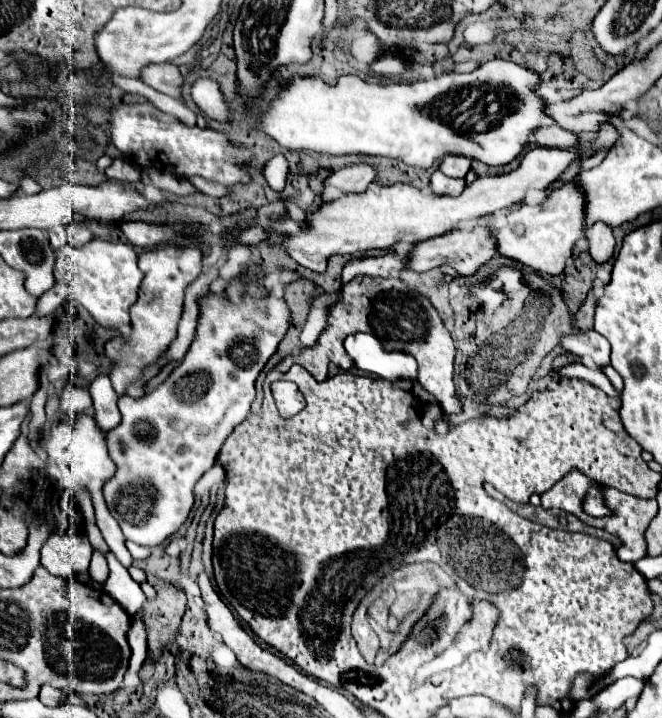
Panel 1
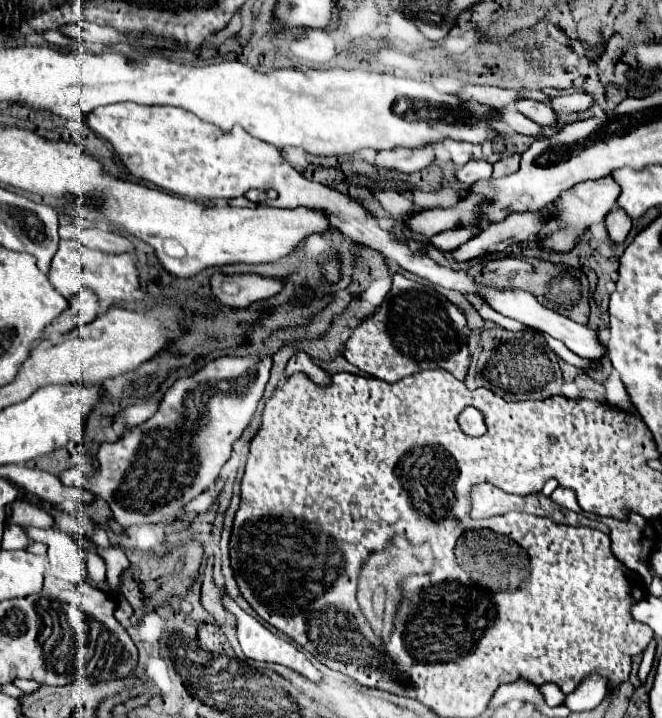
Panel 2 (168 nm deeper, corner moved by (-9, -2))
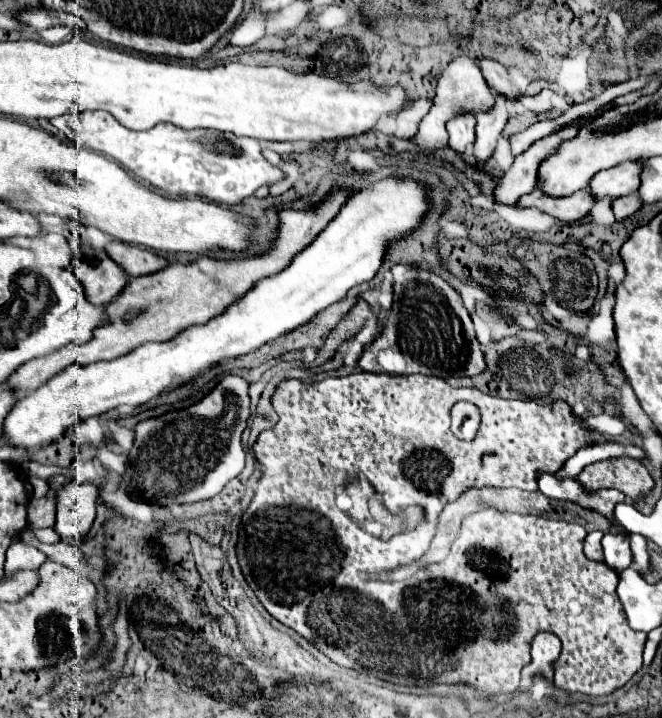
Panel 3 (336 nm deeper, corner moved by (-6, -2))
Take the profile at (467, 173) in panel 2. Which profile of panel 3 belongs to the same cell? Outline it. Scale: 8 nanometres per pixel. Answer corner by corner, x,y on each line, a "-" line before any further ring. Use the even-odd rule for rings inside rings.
496,95
496,105
488,113
476,113
476,143
474,143
474,157
486,163
500,139
500,133
508,121
506,99

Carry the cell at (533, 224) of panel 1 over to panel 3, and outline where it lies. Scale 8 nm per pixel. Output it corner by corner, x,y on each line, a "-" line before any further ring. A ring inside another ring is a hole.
642,161
620,163
618,167
596,173
596,177
592,177
592,181
588,183
588,189
592,197
596,197
596,201
604,197
616,199
616,197
632,195
638,191
640,185
640,169
642,169

